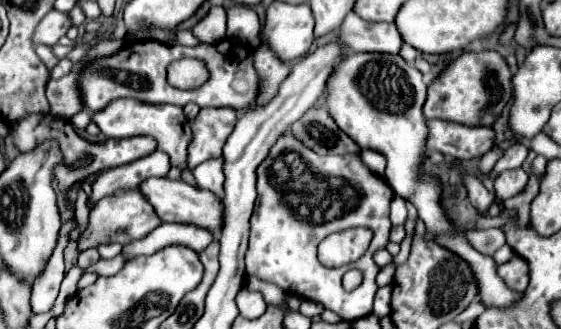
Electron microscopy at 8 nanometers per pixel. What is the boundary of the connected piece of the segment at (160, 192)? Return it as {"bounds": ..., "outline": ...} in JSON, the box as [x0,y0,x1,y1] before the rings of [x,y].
{"bounds":[140,178,224,234],"outline":[[[148,178],[140,184],[140,190],[148,196],[148,200],[152,202],[156,214],[160,216],[162,222],[182,222],[182,224],[194,224],[200,228],[206,228],[214,234],[222,232],[224,226],[224,202],[208,192],[208,190],[200,190],[196,186],[190,186],[182,180],[168,180],[168,178]]]}

